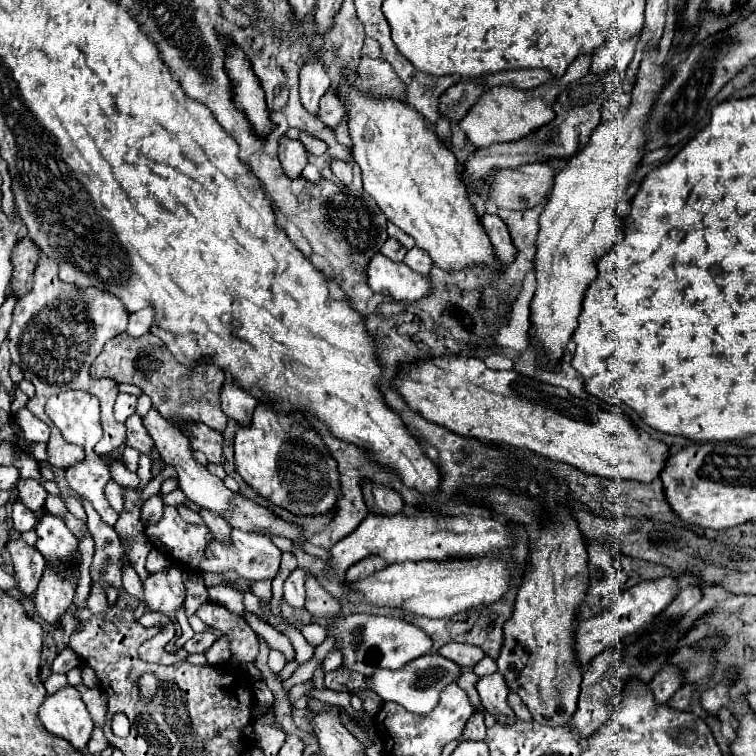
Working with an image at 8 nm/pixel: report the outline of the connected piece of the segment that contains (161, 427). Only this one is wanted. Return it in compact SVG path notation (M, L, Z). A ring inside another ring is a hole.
M154 407L148 411L146 417L142 417L142 423L144 423L144 427L148 429L150 437L154 439L154 445L156 445L160 457L162 457L168 465L172 465L172 467L176 469L178 481L180 481L180 489L184 491L184 495L186 495L190 501L194 501L196 505L206 507L206 509L210 509L210 511L214 511L214 513L218 513L218 515L224 515L226 511L232 509L232 491L228 491L228 489L224 487L222 479L214 477L204 465L200 465L200 463L194 459L192 447L190 447L190 439L188 439L182 431L178 431L178 427L170 425L170 421L166 421Z

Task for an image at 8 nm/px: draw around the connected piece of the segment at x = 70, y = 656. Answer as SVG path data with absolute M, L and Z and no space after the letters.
M66 647L64 651L60 651L52 663L52 671L54 673L68 673L72 667L76 667L80 663L80 657L70 649Z

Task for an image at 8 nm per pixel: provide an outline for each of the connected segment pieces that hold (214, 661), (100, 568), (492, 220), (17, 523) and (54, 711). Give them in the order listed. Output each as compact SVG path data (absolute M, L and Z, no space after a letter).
M220 637L220 639L212 645L212 649L206 653L206 659L208 659L210 665L222 665L222 663L226 663L230 657L232 657L232 655L230 655L230 649L226 647L226 639L222 639L222 637Z
M80 499L80 501L88 515L86 523L88 523L94 543L96 543L94 561L90 565L92 585L100 585L104 591L108 591L110 587L116 587L118 591L122 591L122 563L124 563L122 543L120 543L114 527L106 525L100 519L100 515L96 513L96 509L86 499Z
M486 213L480 223L484 225L494 249L496 249L496 255L502 263L512 263L516 259L516 247L510 239L510 233L508 233L508 227L506 223L498 217L498 215L492 215L492 213Z
M16 501L14 503L14 509L12 509L12 523L14 523L14 529L18 533L30 531L30 529L36 527L36 515L30 513L30 509L24 503Z
M66 685L64 689L48 695L40 705L42 725L56 737L70 741L76 749L84 749L92 735L92 717L80 697L80 693Z

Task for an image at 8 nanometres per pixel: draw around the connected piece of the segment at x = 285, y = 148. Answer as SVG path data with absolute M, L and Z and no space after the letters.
M286 135L280 137L280 147L278 147L278 159L282 163L282 169L288 177L300 177L304 165L308 163L306 159L306 149L300 141L288 139Z

